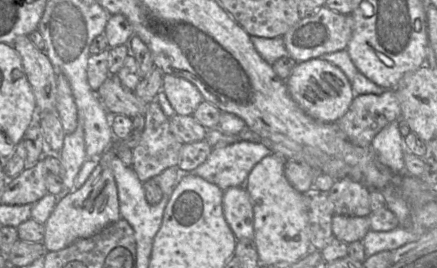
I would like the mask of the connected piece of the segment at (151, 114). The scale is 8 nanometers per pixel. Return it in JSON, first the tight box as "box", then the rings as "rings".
{"box":[132,100,183,183],"rings":[[[155,100],[147,105],[145,128],[138,145],[132,150],[132,169],[144,183],[164,170],[177,167],[183,143],[170,130],[169,117],[165,116]]]}

